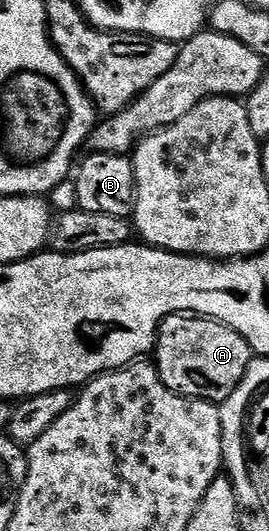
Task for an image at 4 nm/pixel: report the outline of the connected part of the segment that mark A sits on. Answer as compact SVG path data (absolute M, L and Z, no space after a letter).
M180 314L164 320L153 349L153 363L169 390L179 396L208 400L217 405L227 400L233 390L237 390L252 359L249 342L245 342L237 330L219 320L194 314Z

